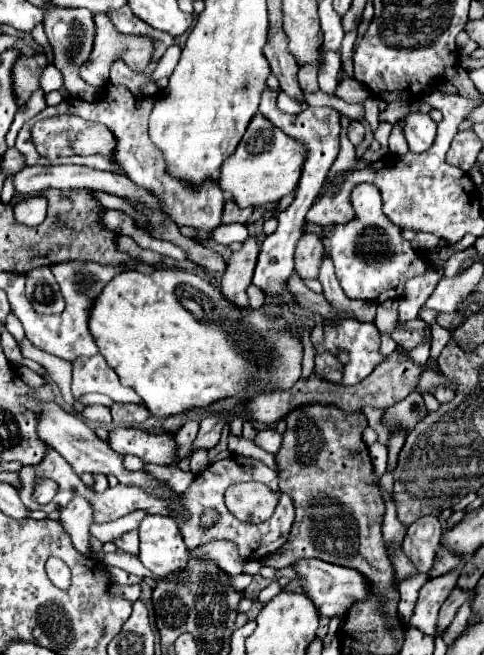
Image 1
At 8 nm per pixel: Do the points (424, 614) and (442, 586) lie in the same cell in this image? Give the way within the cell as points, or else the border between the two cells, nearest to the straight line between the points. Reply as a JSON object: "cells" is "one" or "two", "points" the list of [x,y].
{"cells":"one","points":[[429,598]]}

